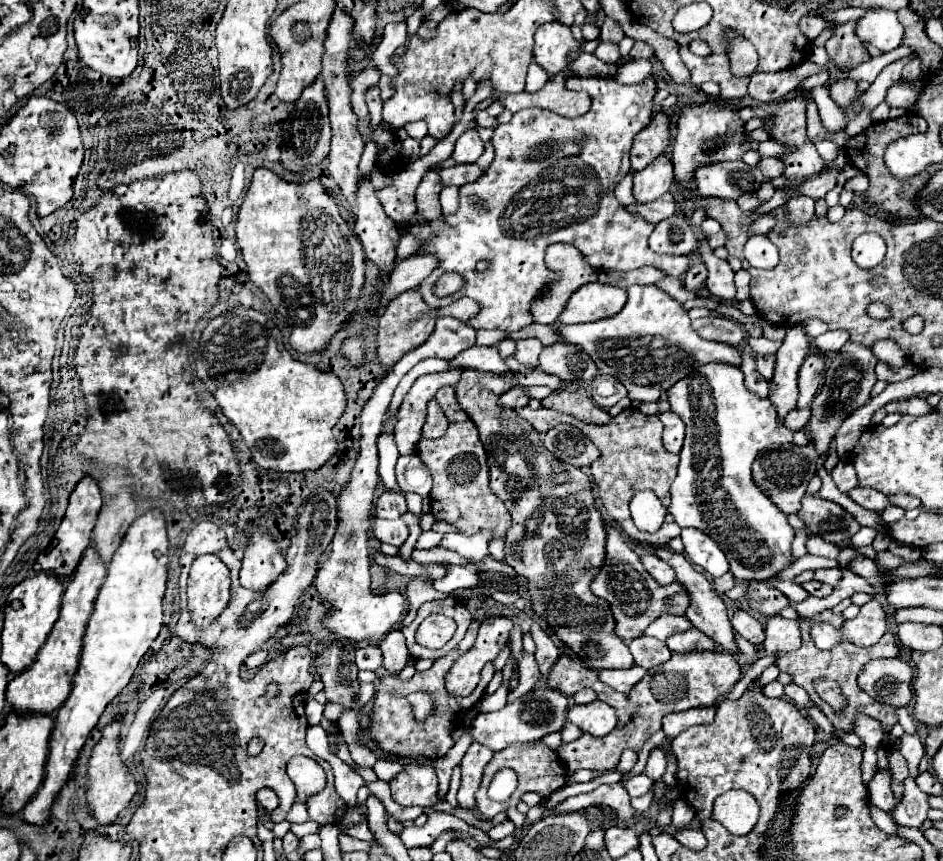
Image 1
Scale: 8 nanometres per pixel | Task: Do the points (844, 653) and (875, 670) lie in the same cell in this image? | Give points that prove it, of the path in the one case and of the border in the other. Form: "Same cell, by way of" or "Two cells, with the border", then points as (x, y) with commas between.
Two cells, with the border (894, 707), (871, 698), (867, 692), (861, 690), (858, 683), (858, 675), (863, 666), (871, 660), (899, 657)

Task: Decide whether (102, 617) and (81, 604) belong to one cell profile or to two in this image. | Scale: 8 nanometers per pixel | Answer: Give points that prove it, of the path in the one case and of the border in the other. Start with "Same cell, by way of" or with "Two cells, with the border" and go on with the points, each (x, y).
Two cells, with the border (71, 691), (73, 680), (79, 667), (85, 630), (93, 613), (94, 603), (99, 590), (104, 584), (108, 572), (108, 563)

